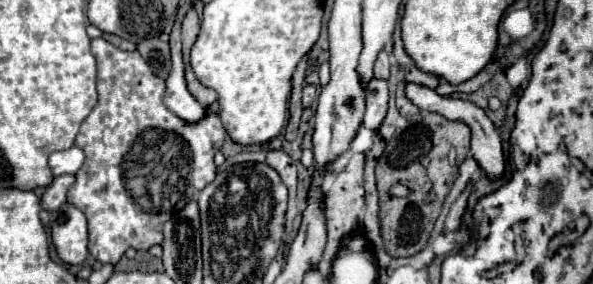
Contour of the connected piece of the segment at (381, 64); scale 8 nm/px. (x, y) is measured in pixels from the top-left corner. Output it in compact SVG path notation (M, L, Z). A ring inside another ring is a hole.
M382 49L374 65L374 77L388 81L388 75L390 75L390 59L388 59L388 51Z

